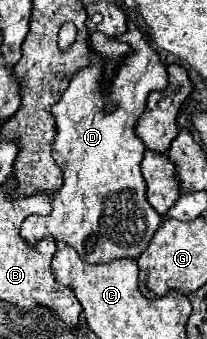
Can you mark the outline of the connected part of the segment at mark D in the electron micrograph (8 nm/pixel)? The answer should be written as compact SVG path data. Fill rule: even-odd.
M129 23L129 31L121 35L119 39L135 49L129 57L121 61L117 67L117 73L109 85L109 93L105 95L101 91L101 77L103 77L103 61L97 53L91 55L91 65L81 69L69 83L67 91L63 93L61 101L53 105L53 115L57 123L57 133L53 139L53 159L61 167L63 173L63 187L53 195L53 211L47 217L31 215L21 225L21 237L27 241L27 245L37 245L37 241L45 237L53 237L55 243L63 243L73 247L85 263L109 263L113 259L137 259L149 245L151 237L155 235L157 227L161 225L161 217L155 213L155 209L147 203L145 197L145 179L141 175L141 161L145 147L141 139L135 135L135 123L141 117L147 97L151 91L161 91L167 87L167 69L161 63L157 51L149 47L149 43L143 39L139 29ZM113 103L115 111L105 115L105 105Z

